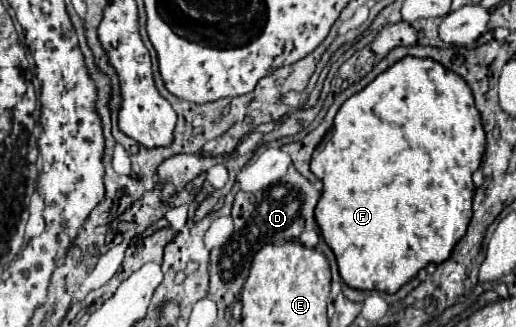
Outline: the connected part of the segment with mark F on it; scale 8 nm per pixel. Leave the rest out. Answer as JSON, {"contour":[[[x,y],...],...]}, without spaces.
{"contour":[[[406,56],[406,58],[398,60],[394,66],[390,66],[388,70],[384,70],[382,74],[378,74],[364,90],[350,96],[342,104],[342,108],[338,110],[338,114],[334,118],[334,126],[330,128],[330,132],[326,134],[322,144],[316,146],[316,150],[312,154],[312,164],[310,164],[310,170],[314,172],[314,176],[324,182],[322,196],[320,196],[320,202],[316,206],[316,222],[322,230],[322,236],[324,236],[326,244],[336,254],[342,280],[348,286],[358,288],[358,290],[378,290],[378,292],[394,294],[394,292],[400,290],[400,286],[404,286],[410,278],[414,278],[418,274],[418,270],[422,270],[430,262],[434,262],[434,264],[444,262],[450,256],[456,242],[464,236],[466,226],[470,222],[472,196],[474,196],[472,174],[480,168],[482,154],[484,154],[484,144],[486,144],[486,134],[484,134],[484,128],[482,128],[480,112],[474,106],[472,90],[468,88],[466,80],[462,76],[458,76],[452,70],[446,70],[436,60]]]}

